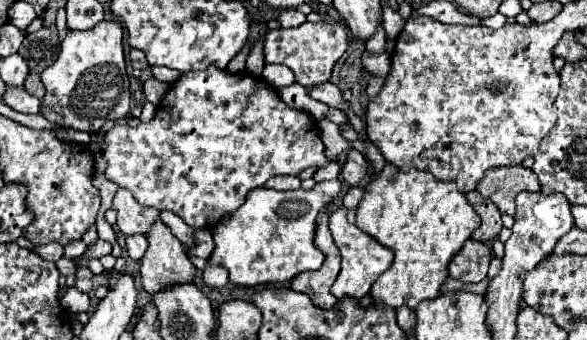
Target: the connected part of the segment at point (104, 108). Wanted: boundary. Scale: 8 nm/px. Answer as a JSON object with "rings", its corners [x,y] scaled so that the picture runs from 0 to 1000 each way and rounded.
{"rings":[[[174,59],[147,94],[116,94],[106,118],[106,159],[72,212],[78,282],[72,288],[68,335],[136,388],[167,388],[181,353],[204,353],[221,324],[221,265],[210,144],[210,79],[204,65]]]}

